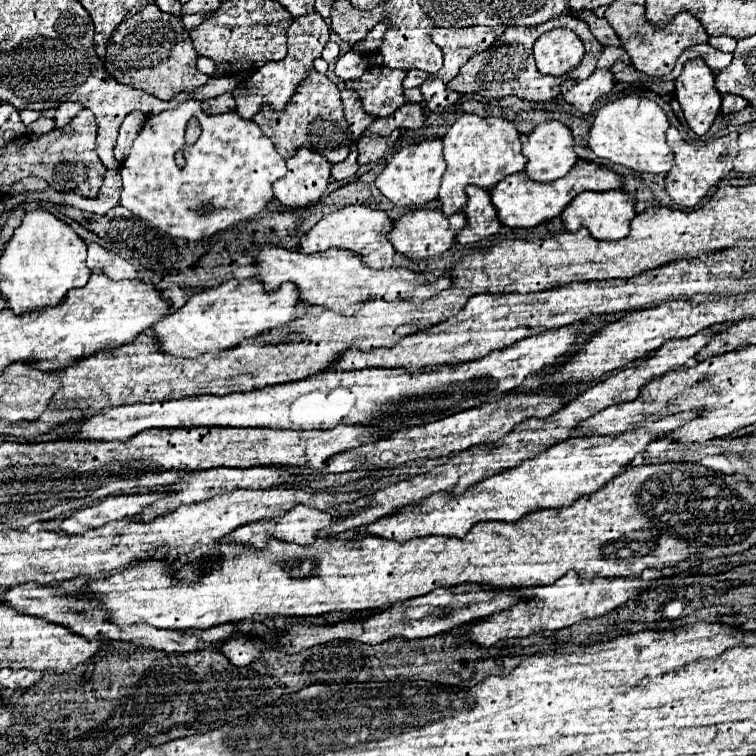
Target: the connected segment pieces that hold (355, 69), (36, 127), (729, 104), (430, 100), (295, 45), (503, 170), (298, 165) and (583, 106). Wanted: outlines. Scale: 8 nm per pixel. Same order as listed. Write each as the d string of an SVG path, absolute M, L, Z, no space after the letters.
M349 50L347 54L343 54L337 62L335 62L335 76L341 78L343 82L347 80L359 80L363 76L363 72L367 70L367 58L363 58L363 54Z
M41 116L41 118L37 118L33 124L29 124L29 132L35 132L35 134L45 134L45 132L49 132L51 128L55 128L55 122L51 120L51 118L45 118L45 116Z
M723 96L721 112L723 112L723 114L733 114L733 112L745 108L745 106L749 106L749 102L743 100L743 98L739 98L739 96Z
M427 80L419 86L423 98L425 98L425 106L431 112L443 112L447 106L455 104L459 100L459 94L449 90L445 82L435 82L435 80Z
M315 12L307 14L307 16L293 18L291 26L287 30L287 48L289 48L287 56L279 62L267 62L255 74L251 74L249 78L239 82L239 86L231 92L235 98L235 104L237 104L235 110L247 120L251 120L259 112L261 104L269 104L269 106L275 106L275 110L283 110L285 104L289 102L291 94L295 94L299 82L313 68L313 60L321 56L321 50L329 42L329 34L331 34L331 28Z
M463 114L443 136L443 152L447 170L439 188L439 200L447 216L459 212L467 204L465 186L473 184L483 190L491 190L505 176L521 172L525 168L525 156L521 154L521 138L517 128L505 118L481 118L477 114Z
M299 148L293 158L287 160L287 174L275 182L275 198L289 206L299 208L319 200L331 180L331 162L321 154L307 148Z
M595 70L587 80L565 80L561 84L561 94L565 102L575 106L583 114L589 114L595 100L609 94L611 88L613 88L611 70Z

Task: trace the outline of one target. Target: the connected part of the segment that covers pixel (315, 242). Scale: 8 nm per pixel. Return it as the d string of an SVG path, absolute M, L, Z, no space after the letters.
M345 206L337 212L327 214L309 232L305 232L299 240L299 249L303 253L311 254L330 248L347 248L353 254L359 254L365 266L391 268L393 266L393 244L387 240L391 226L393 222L381 210L371 210L367 206Z

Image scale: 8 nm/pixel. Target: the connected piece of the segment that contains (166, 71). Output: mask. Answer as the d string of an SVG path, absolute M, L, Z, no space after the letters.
M147 4L117 26L115 34L107 42L103 64L117 82L141 88L155 98L171 100L179 92L193 92L195 88L207 84L209 76L197 70L197 58L199 54L193 50L189 32L179 16L165 14L155 4Z

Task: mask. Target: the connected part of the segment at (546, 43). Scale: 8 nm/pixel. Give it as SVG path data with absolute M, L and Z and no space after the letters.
M551 30L535 42L533 54L541 74L563 76L583 60L583 42L571 30Z

